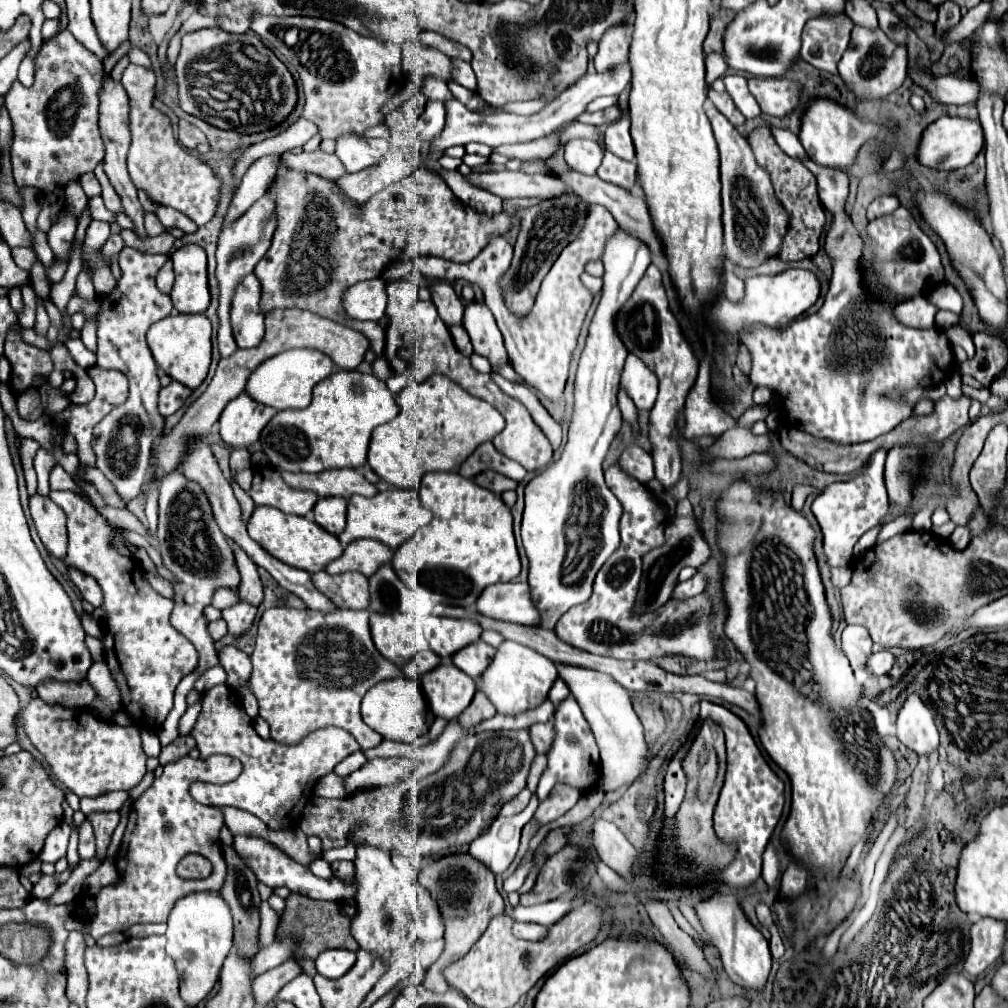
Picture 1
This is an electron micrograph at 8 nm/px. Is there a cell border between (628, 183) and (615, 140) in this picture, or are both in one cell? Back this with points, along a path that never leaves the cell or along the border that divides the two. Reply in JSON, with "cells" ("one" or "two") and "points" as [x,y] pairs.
{"cells":"two","points":[[604,149],[608,149],[610,152],[612,152],[612,154],[615,154],[616,156],[623,158],[624,160],[635,161]]}

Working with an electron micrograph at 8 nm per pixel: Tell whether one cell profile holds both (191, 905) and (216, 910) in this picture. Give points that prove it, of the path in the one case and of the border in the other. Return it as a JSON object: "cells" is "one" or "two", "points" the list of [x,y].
{"cells":"one","points":[[204,909]]}

